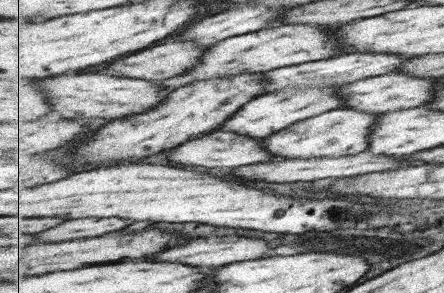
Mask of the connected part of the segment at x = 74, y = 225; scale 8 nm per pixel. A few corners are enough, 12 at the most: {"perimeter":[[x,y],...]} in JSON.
{"perimeter":[[126,218],[70,219],[36,242],[51,243],[104,236],[130,226]]}

